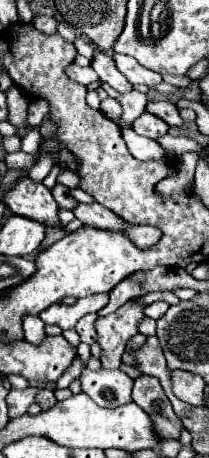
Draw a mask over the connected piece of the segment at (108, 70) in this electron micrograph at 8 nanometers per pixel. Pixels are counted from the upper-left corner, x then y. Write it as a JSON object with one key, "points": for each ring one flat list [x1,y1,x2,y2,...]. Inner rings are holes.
{"points":[[95,51,95,59,93,59,93,65,91,67,97,71,99,79,105,81,105,83,109,83,113,89,117,89,117,93,123,95,123,93,127,93,127,91,133,89,133,85,115,67,113,57,109,57,107,53]]}

